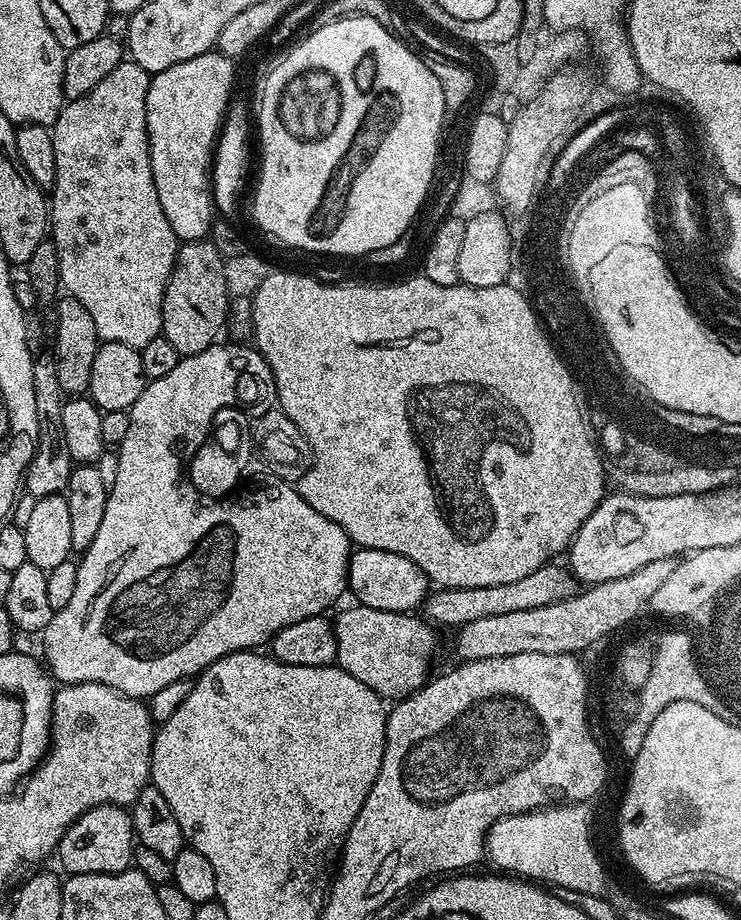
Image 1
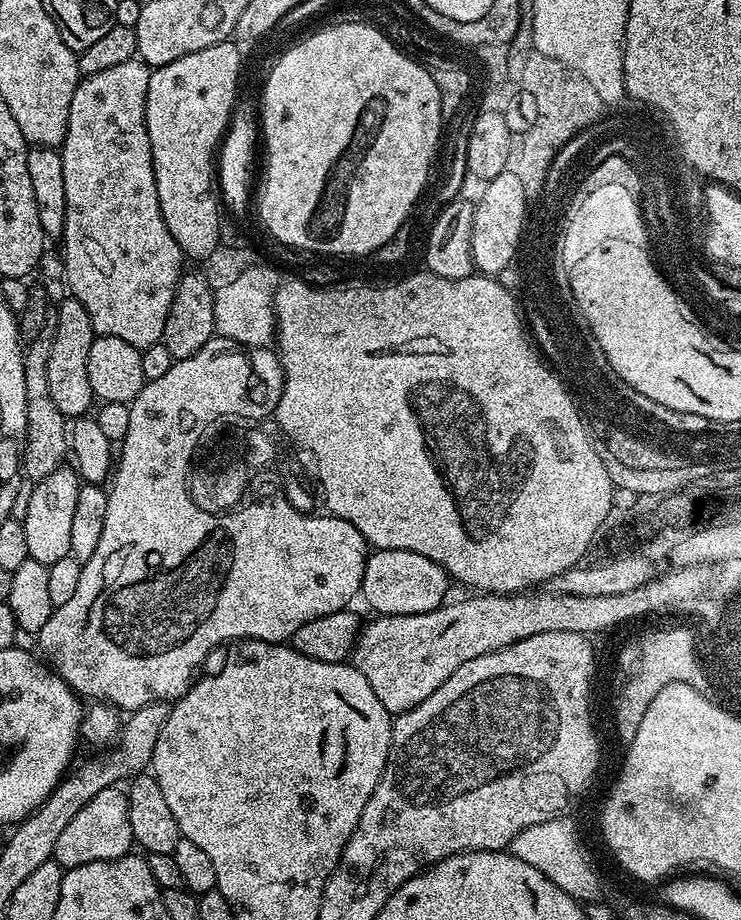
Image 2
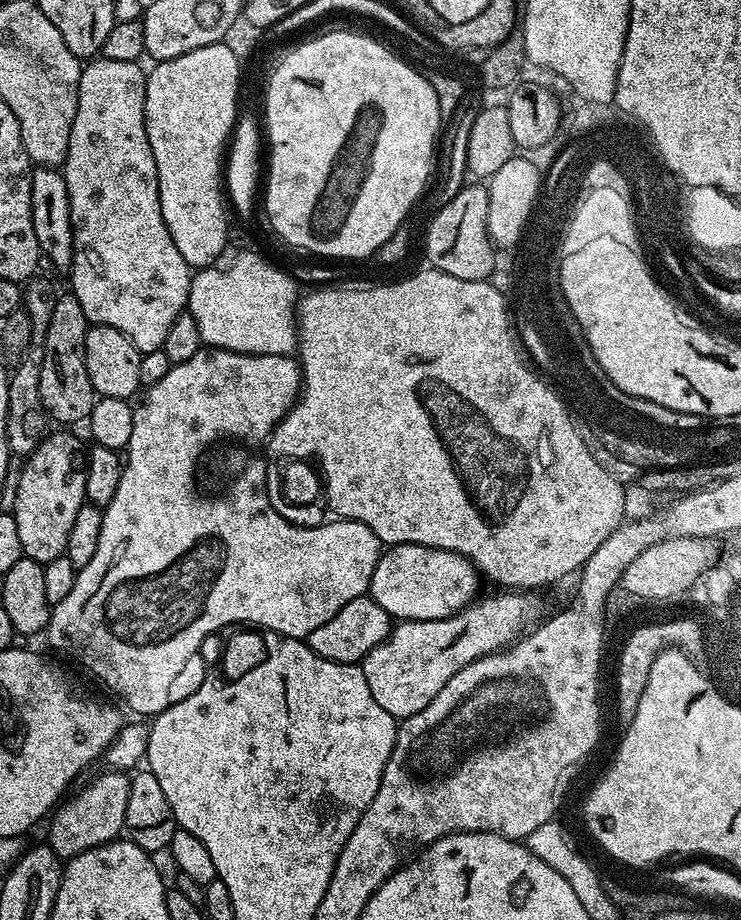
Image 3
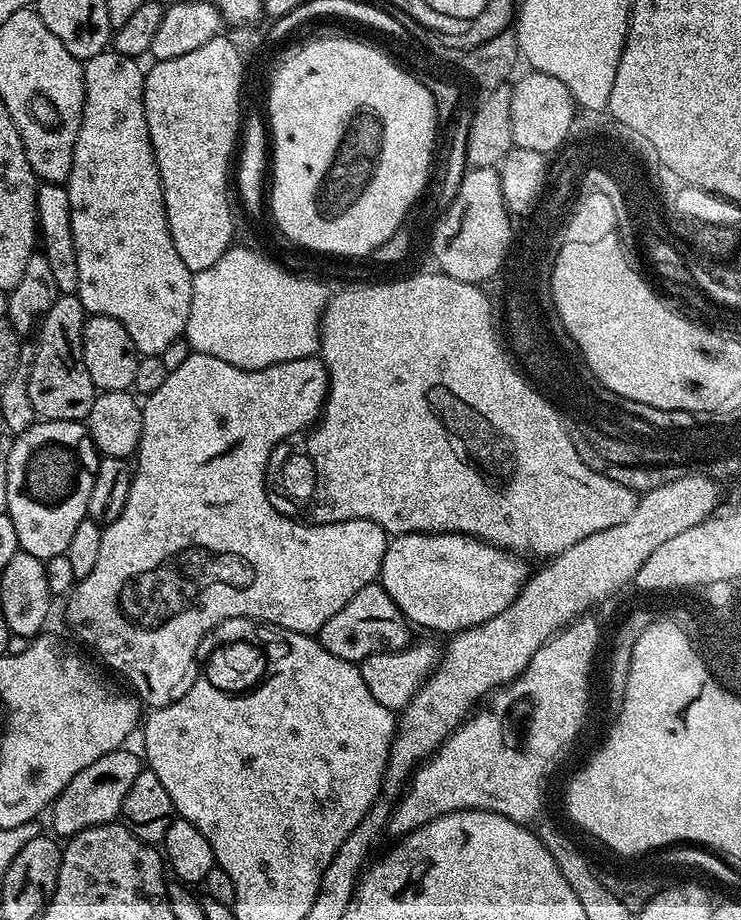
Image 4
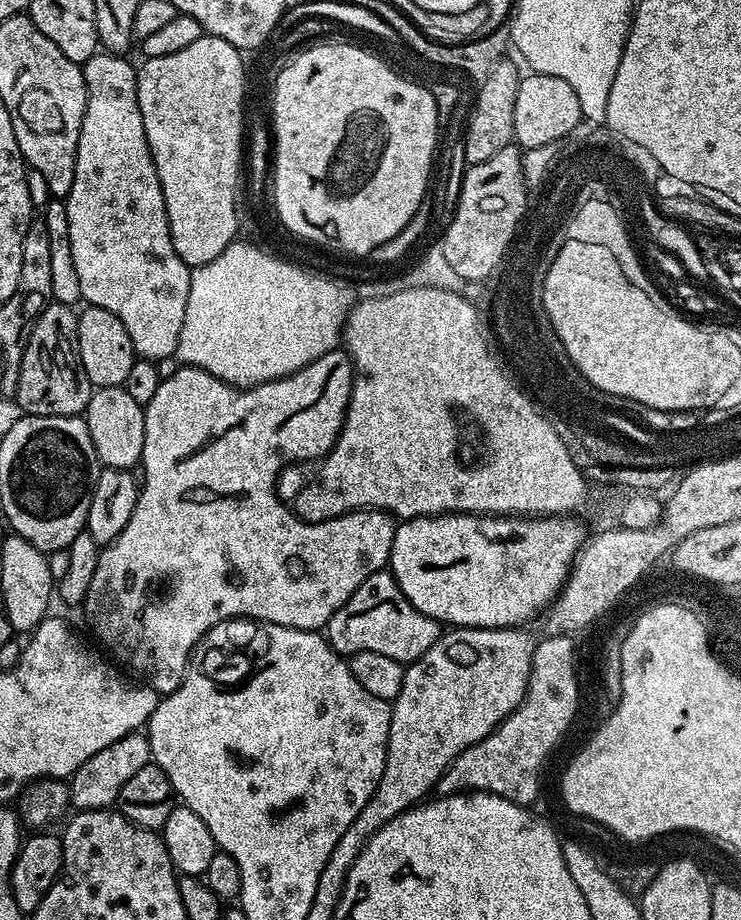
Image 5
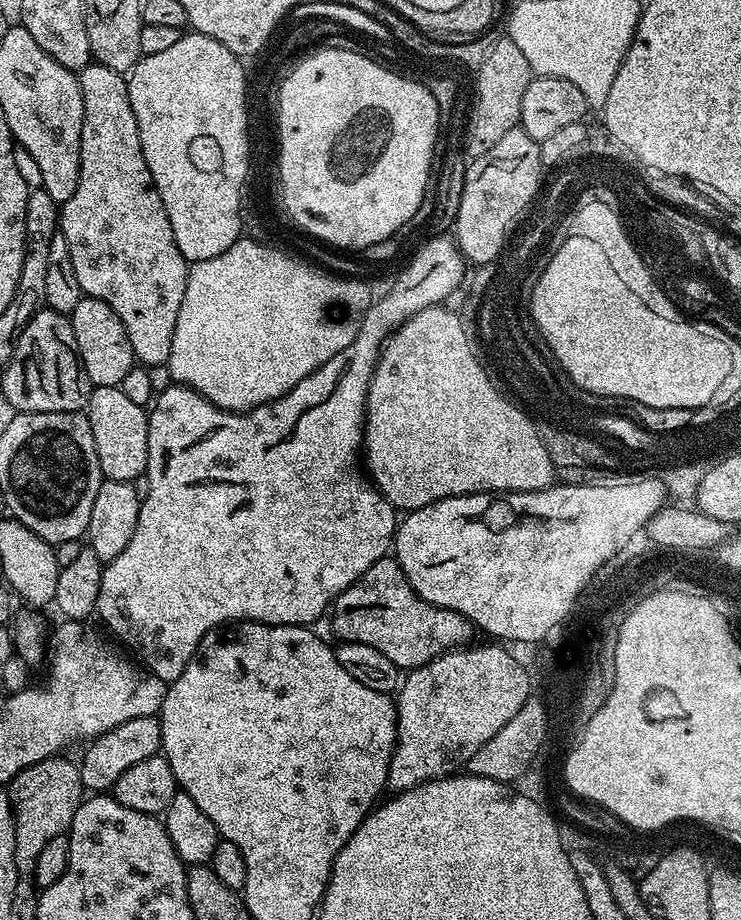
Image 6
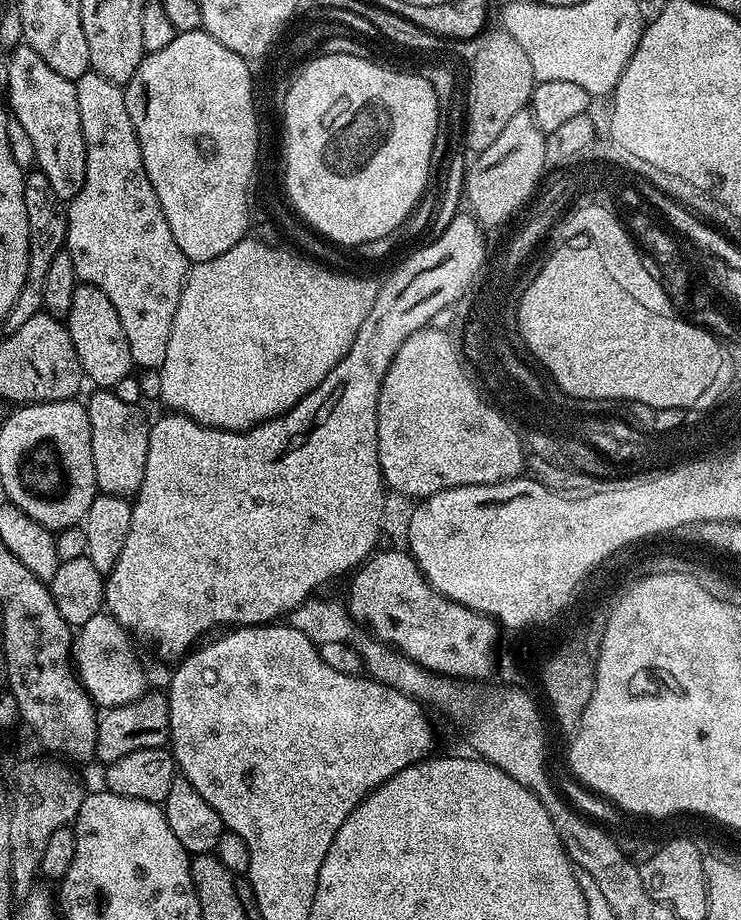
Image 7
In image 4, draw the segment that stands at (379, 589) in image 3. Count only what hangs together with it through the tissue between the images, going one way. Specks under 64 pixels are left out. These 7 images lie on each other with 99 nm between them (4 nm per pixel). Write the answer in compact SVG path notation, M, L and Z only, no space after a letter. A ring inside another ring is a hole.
M407 532L404 536L393 536L389 539L388 549L382 558L378 582L386 590L386 594L390 594L390 598L394 598L398 610L402 610L404 617L415 625L417 629L419 629L418 627L433 628L436 632L455 634L464 631L466 628L478 626L490 618L494 618L494 614L502 614L502 610L506 610L506 606L510 606L516 601L517 596L520 595L520 589L524 586L524 581L530 575L530 568L527 568L520 560L523 559L515 552L496 548L493 544L487 544L485 540L478 539L477 536L463 536L461 532Z

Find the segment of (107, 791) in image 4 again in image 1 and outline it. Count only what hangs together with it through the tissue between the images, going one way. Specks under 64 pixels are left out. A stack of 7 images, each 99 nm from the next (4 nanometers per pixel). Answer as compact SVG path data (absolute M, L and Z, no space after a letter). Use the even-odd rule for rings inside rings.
M99 804L86 810L64 832L55 855L68 876L78 874L110 874L133 867L134 833L132 817L127 807Z

